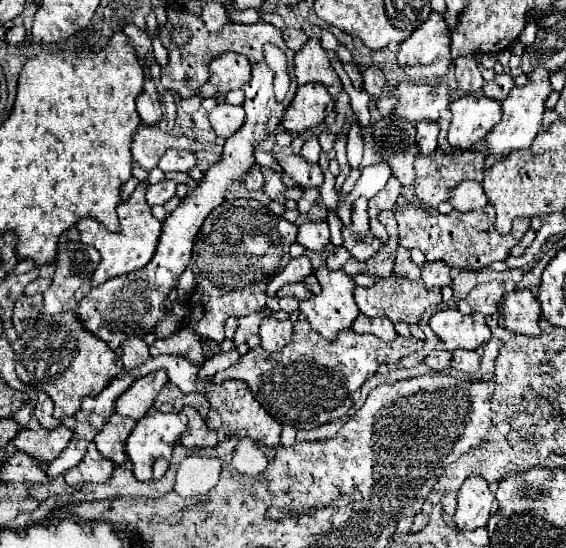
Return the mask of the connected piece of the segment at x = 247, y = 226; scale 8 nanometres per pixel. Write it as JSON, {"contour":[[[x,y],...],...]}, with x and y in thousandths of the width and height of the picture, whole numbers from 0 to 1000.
{"contour":[[[445,361],[399,365],[378,387],[371,387],[371,394],[360,401],[360,409],[346,431],[343,456],[339,456],[336,489],[343,496],[346,522],[332,547],[332,577],[325,584],[325,599],[318,591],[311,599],[311,606],[300,609],[297,617],[279,617],[265,631],[265,646],[269,650],[286,650],[286,646],[318,646],[322,650],[322,642],[332,646],[332,639],[325,639],[325,631],[322,631],[325,620],[329,620],[329,628],[350,628],[350,613],[371,613],[378,620],[392,620],[396,617],[396,588],[403,577],[424,580],[424,577],[466,566],[470,522],[512,478],[509,456],[519,442],[523,442],[523,412],[505,405],[498,394],[488,394],[477,380],[463,376],[459,369],[452,369]]]}

